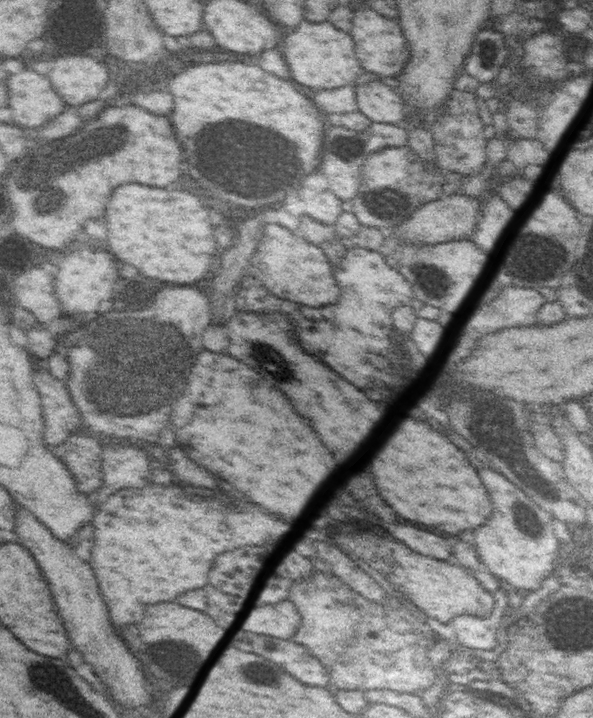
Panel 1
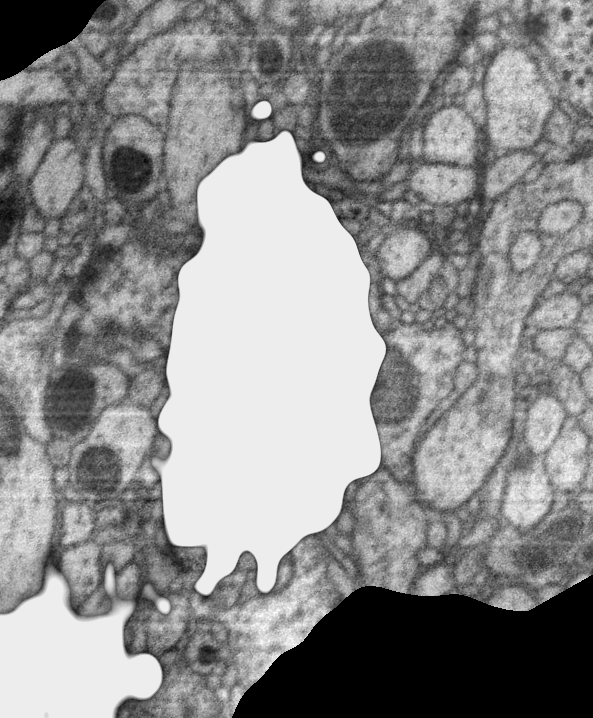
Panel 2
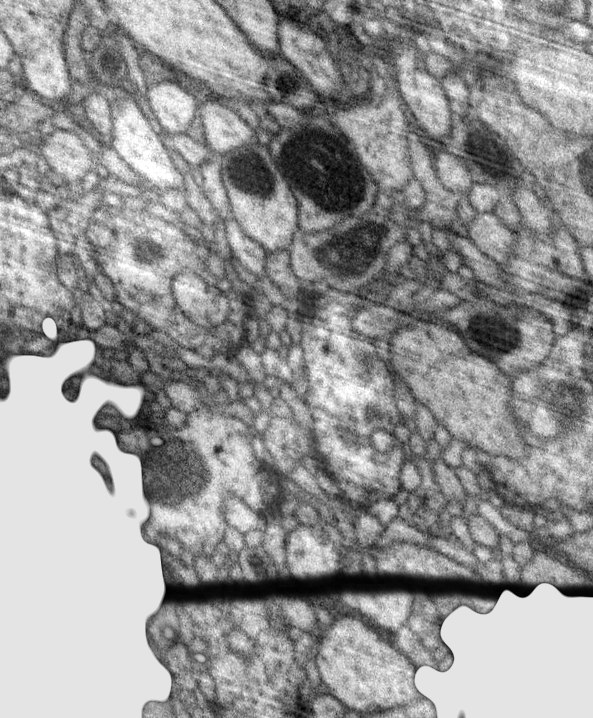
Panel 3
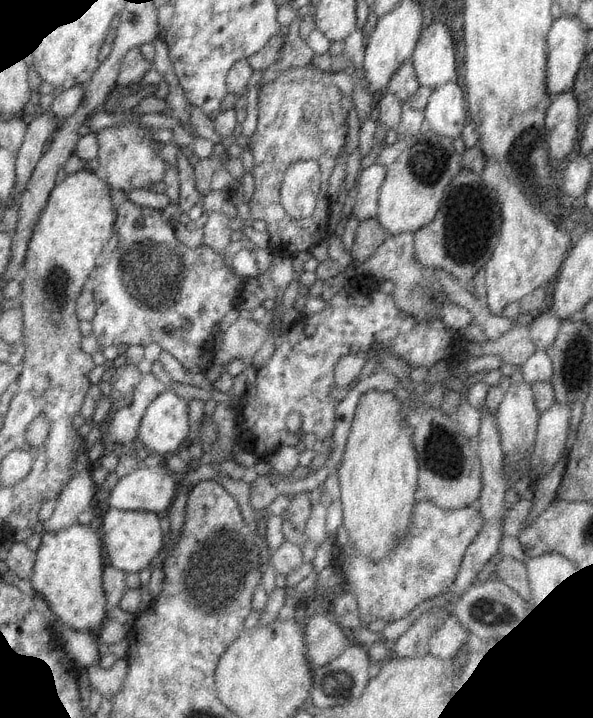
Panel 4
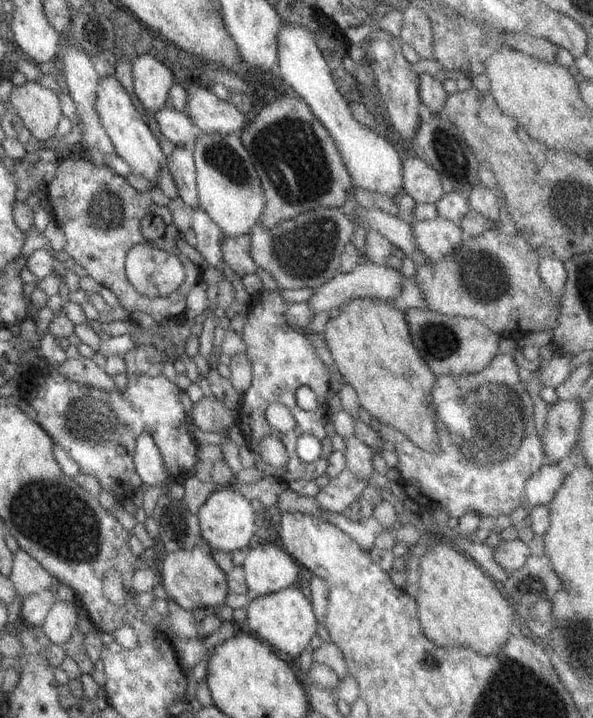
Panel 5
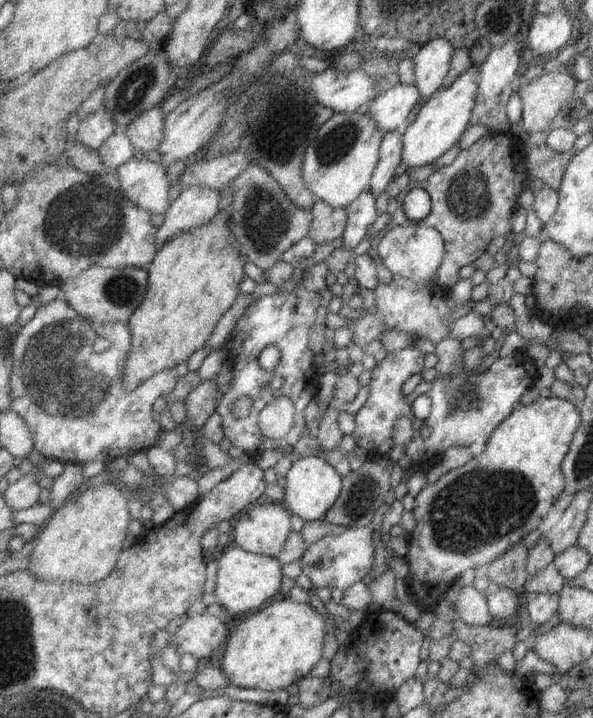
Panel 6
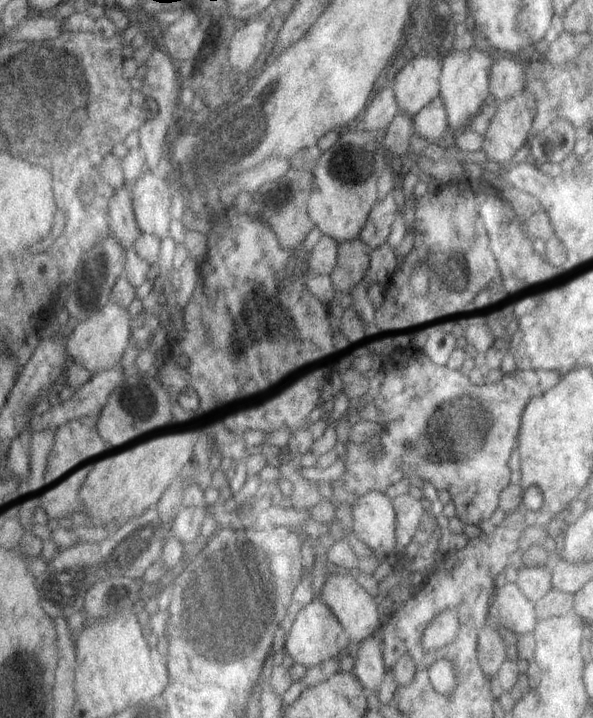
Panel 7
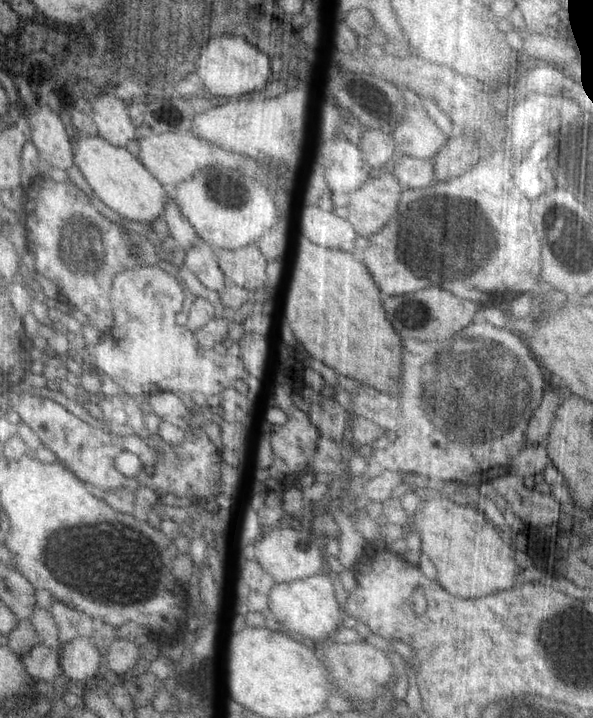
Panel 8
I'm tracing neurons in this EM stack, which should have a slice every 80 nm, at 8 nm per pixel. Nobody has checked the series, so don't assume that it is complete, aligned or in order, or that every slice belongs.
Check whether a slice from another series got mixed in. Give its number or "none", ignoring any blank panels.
1

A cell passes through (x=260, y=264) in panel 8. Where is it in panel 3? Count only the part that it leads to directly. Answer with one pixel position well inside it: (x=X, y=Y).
(x=277, y=267)

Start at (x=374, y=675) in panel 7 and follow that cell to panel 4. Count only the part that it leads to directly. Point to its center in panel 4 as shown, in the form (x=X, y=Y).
(x=76, y=497)

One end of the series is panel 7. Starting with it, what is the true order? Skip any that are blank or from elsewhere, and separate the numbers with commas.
7, 2, 4, 3, 5, 6, 8

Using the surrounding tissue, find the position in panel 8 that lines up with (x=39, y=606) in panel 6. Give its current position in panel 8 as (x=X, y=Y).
(x=523, y=622)

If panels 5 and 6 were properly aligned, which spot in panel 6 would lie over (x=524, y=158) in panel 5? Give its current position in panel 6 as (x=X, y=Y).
(x=52, y=98)

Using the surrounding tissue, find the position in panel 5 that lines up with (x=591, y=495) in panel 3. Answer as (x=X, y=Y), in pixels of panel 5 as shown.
(x=511, y=507)

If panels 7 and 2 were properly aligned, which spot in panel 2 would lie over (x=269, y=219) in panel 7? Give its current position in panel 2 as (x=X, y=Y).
(x=81, y=376)

